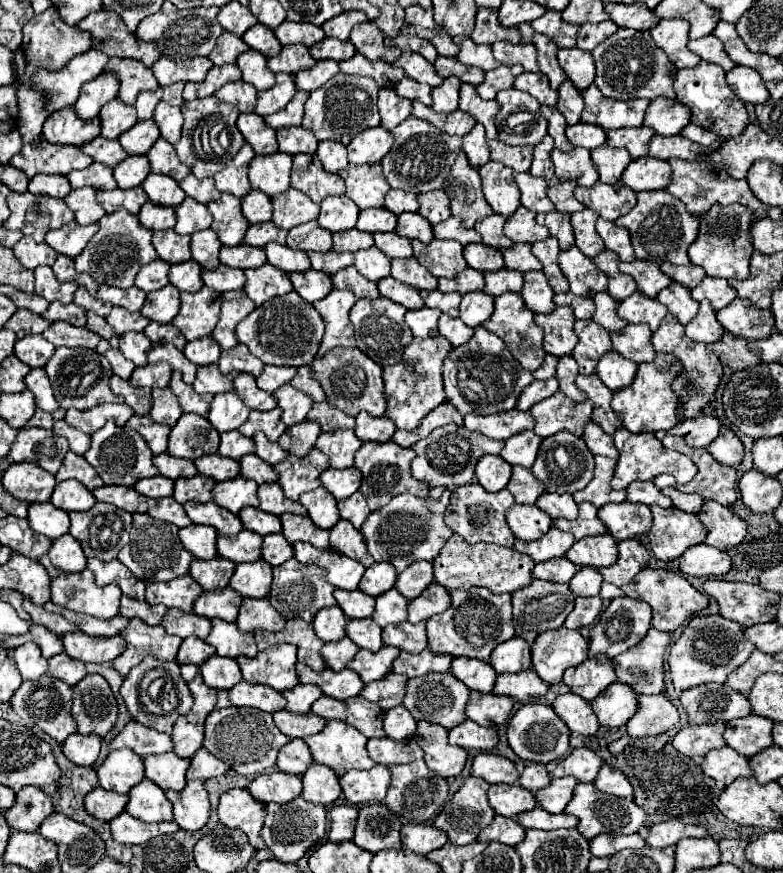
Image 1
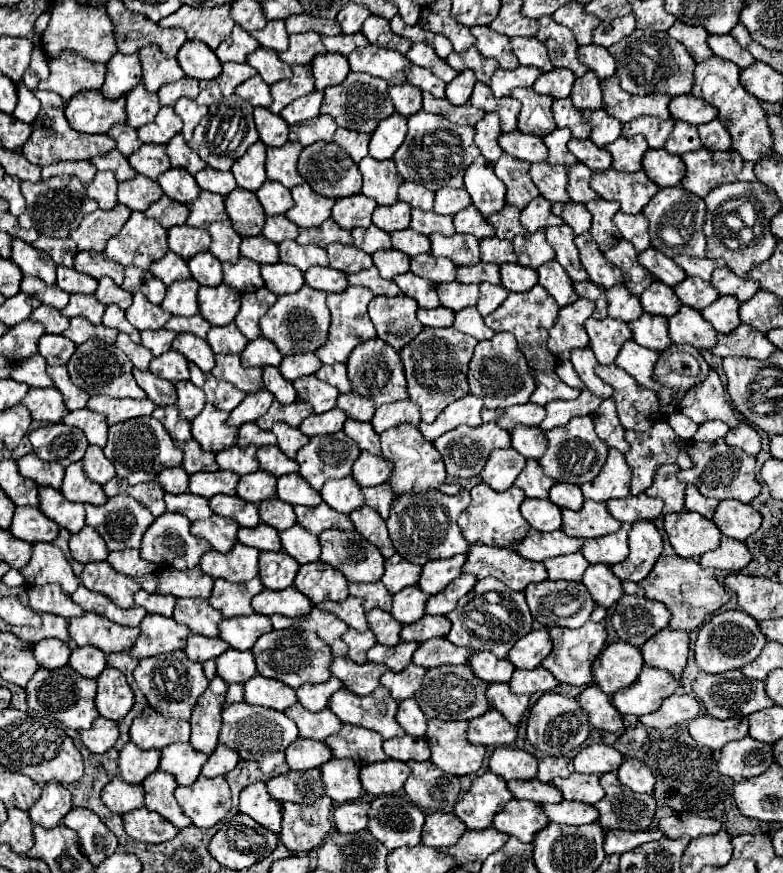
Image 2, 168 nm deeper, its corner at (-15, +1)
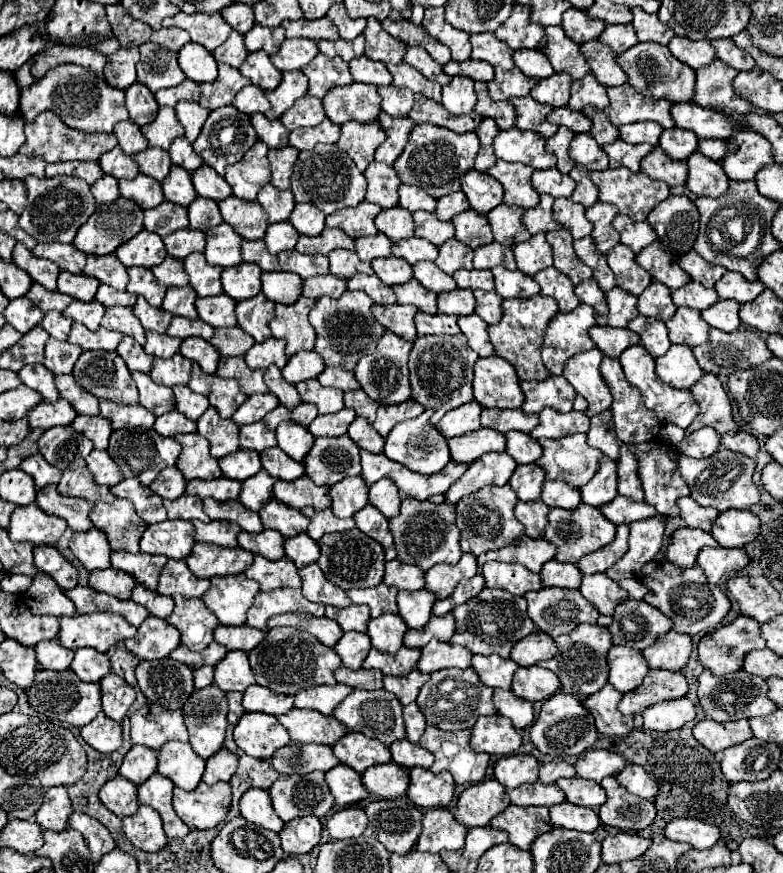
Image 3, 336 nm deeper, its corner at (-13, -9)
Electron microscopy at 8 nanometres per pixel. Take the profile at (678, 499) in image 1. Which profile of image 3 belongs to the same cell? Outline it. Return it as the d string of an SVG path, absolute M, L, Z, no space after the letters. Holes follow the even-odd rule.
M690 496L680 498L678 502L680 508L680 516L686 522L688 528L700 528L700 530L710 530L714 520L718 518L718 510L710 508L710 506L700 506L696 500L692 500Z

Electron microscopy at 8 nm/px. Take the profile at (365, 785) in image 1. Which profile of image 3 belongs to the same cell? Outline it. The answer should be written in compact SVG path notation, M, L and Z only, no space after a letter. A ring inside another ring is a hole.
M386 762L368 768L362 782L370 794L378 798L398 798L408 790L408 770L396 762Z

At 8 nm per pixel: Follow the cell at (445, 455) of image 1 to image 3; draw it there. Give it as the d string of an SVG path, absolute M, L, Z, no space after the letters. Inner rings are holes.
M478 428L474 432L450 438L448 446L456 462L472 464L478 456L486 452L504 452L506 440L504 440L504 434L500 432L494 432L490 428Z

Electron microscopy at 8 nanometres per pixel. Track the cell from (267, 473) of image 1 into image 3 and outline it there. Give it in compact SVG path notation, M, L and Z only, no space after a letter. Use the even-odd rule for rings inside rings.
M278 446L266 448L266 450L260 454L260 460L262 460L264 470L266 470L270 476L276 476L276 478L286 480L286 482L292 482L292 480L300 478L302 474L306 474L304 462L290 460L290 456L286 456L286 452L282 452L282 448L278 448Z

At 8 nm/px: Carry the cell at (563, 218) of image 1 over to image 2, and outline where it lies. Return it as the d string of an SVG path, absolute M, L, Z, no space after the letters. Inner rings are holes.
M568 202L562 206L562 214L560 218L574 230L574 234L584 234L590 230L590 214L586 210L584 204L574 204L574 202Z

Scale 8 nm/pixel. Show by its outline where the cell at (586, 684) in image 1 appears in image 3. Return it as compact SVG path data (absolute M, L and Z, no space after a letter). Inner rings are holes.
M626 646L610 648L608 666L610 666L608 682L622 694L630 692L632 688L638 688L638 684L642 684L644 676L648 674L648 664L640 656L640 652Z

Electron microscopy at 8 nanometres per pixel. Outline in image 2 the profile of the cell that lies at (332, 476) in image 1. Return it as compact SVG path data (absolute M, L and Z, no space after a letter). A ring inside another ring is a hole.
M362 452L352 466L352 478L360 488L386 482L390 472L392 472L392 464L382 456L374 456L370 452Z

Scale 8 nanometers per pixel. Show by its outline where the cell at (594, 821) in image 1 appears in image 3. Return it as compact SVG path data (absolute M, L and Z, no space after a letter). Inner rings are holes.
M604 778L600 786L608 794L608 800L598 808L598 816L604 824L622 832L638 832L654 822L656 808L650 800L642 800L626 792L616 778Z

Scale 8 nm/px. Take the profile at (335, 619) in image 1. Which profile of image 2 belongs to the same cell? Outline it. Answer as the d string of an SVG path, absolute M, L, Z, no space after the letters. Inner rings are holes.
M348 596L344 602L320 602L318 608L336 614L336 618L346 622L348 628L354 628L354 630L360 630L360 632L364 632L368 628L360 598Z

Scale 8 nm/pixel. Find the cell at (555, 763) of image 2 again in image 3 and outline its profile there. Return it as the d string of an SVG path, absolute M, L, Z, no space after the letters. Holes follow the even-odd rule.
M546 762L540 766L540 782L554 784L558 778L574 778L576 770L568 762Z

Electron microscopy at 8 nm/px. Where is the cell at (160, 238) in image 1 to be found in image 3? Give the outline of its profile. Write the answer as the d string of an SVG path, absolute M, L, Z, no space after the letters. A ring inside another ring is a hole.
M184 228L178 232L172 232L164 238L166 250L170 256L184 260L188 254L192 252L204 252L206 246L206 236L202 230L192 230L192 228Z

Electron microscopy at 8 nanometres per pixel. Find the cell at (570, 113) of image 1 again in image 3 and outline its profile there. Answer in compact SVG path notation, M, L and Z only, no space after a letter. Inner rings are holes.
M586 74L582 80L572 82L572 98L568 106L572 110L582 110L584 106L596 106L598 110L604 110L608 106L608 96L606 96L606 86L598 82L594 74Z

